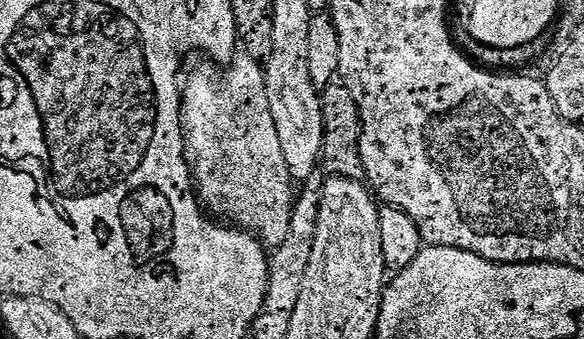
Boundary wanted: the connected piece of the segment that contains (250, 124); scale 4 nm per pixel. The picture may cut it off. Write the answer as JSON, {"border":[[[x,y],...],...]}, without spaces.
{"border":[[[247,55],[233,56],[230,63],[221,67],[219,64],[213,63],[211,60],[204,59],[201,65],[196,65],[188,73],[188,82],[183,82],[182,98],[180,100],[180,125],[184,128],[184,147],[187,153],[189,166],[198,161],[198,173],[202,179],[202,185],[208,197],[203,204],[209,210],[213,207],[222,207],[222,203],[232,203],[228,207],[232,207],[232,215],[234,219],[240,219],[246,223],[246,227],[252,227],[252,234],[255,235],[269,250],[275,251],[280,248],[282,243],[286,243],[286,234],[290,232],[290,215],[292,214],[292,206],[296,204],[297,194],[292,193],[294,180],[291,171],[287,167],[286,158],[284,158],[282,146],[278,141],[278,131],[275,130],[273,116],[270,111],[269,100],[267,99],[265,70],[262,68],[261,62],[248,57]]]}

